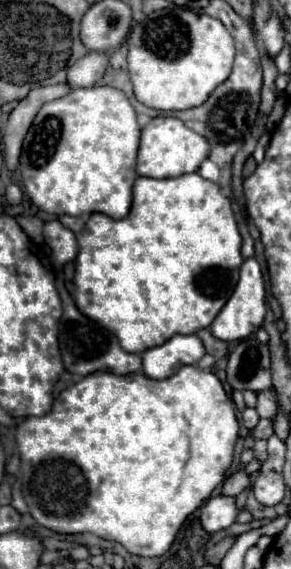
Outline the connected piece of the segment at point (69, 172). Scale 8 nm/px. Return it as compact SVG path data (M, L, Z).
M113 87L73 89L69 95L45 103L37 113L21 151L21 177L25 193L31 201L53 215L89 215L103 213L113 219L123 219L131 207L131 189L138 175L135 159L139 149L141 127L137 115L123 91Z

